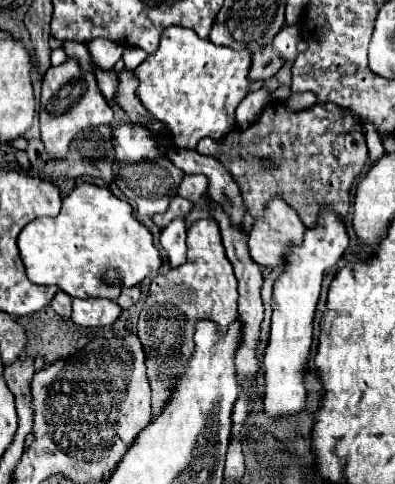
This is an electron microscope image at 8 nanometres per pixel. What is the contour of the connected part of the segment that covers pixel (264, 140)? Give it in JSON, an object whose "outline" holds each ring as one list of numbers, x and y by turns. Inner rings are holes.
{"outline":[[274,100,246,130,236,136,228,134,222,142,204,138,196,150,216,158,230,172,240,188,246,212,252,218,260,218,267,202,274,196,282,196,308,228,316,224,320,208,330,208,346,216,350,208,350,188,368,158,362,124,354,120,348,108,338,108,330,102,318,102,302,112,288,112,284,102],[268,158,276,160,278,166,274,170,264,168,264,160]]}

